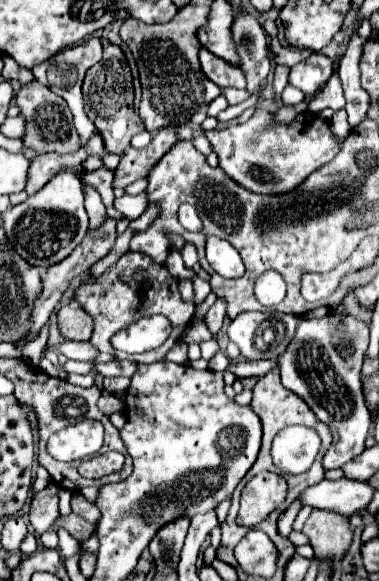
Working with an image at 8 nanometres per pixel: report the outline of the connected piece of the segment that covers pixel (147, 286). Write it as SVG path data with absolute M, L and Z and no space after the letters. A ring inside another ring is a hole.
M127 252L123 254L113 266L109 266L101 276L89 276L77 290L75 290L75 300L79 302L79 306L93 318L95 328L93 328L93 336L91 336L91 344L99 350L99 352L107 352L111 356L115 356L117 360L135 360L138 364L149 364L159 362L165 358L167 350L183 336L187 324L193 318L195 312L195 304L193 302L185 302L179 294L179 284L177 278L173 278L169 274L169 270L163 264L153 262L147 254L143 252ZM145 314L163 314L173 322L173 332L167 338L165 346L144 352L141 354L128 354L125 352L113 350L111 348L111 336L121 330L121 326L129 326L131 322L143 318Z

